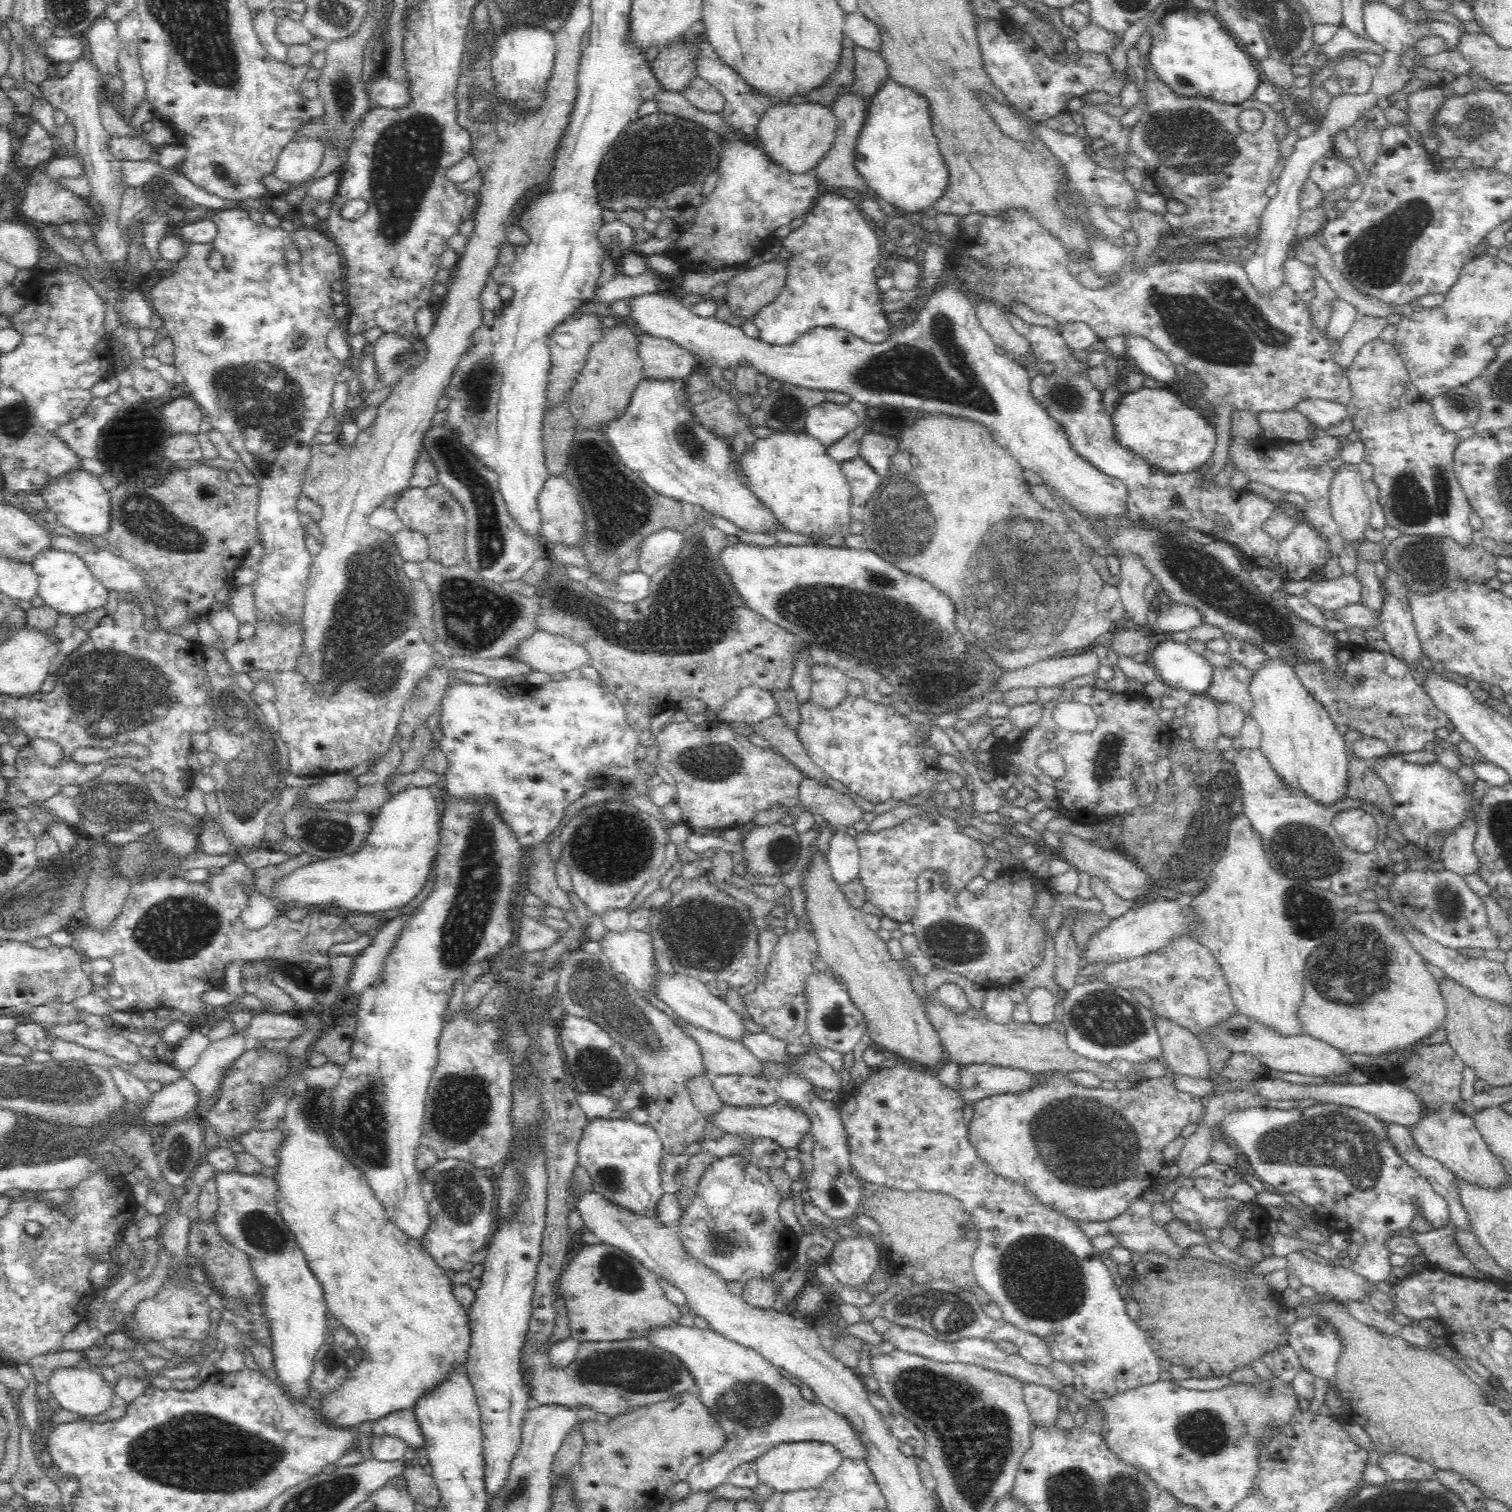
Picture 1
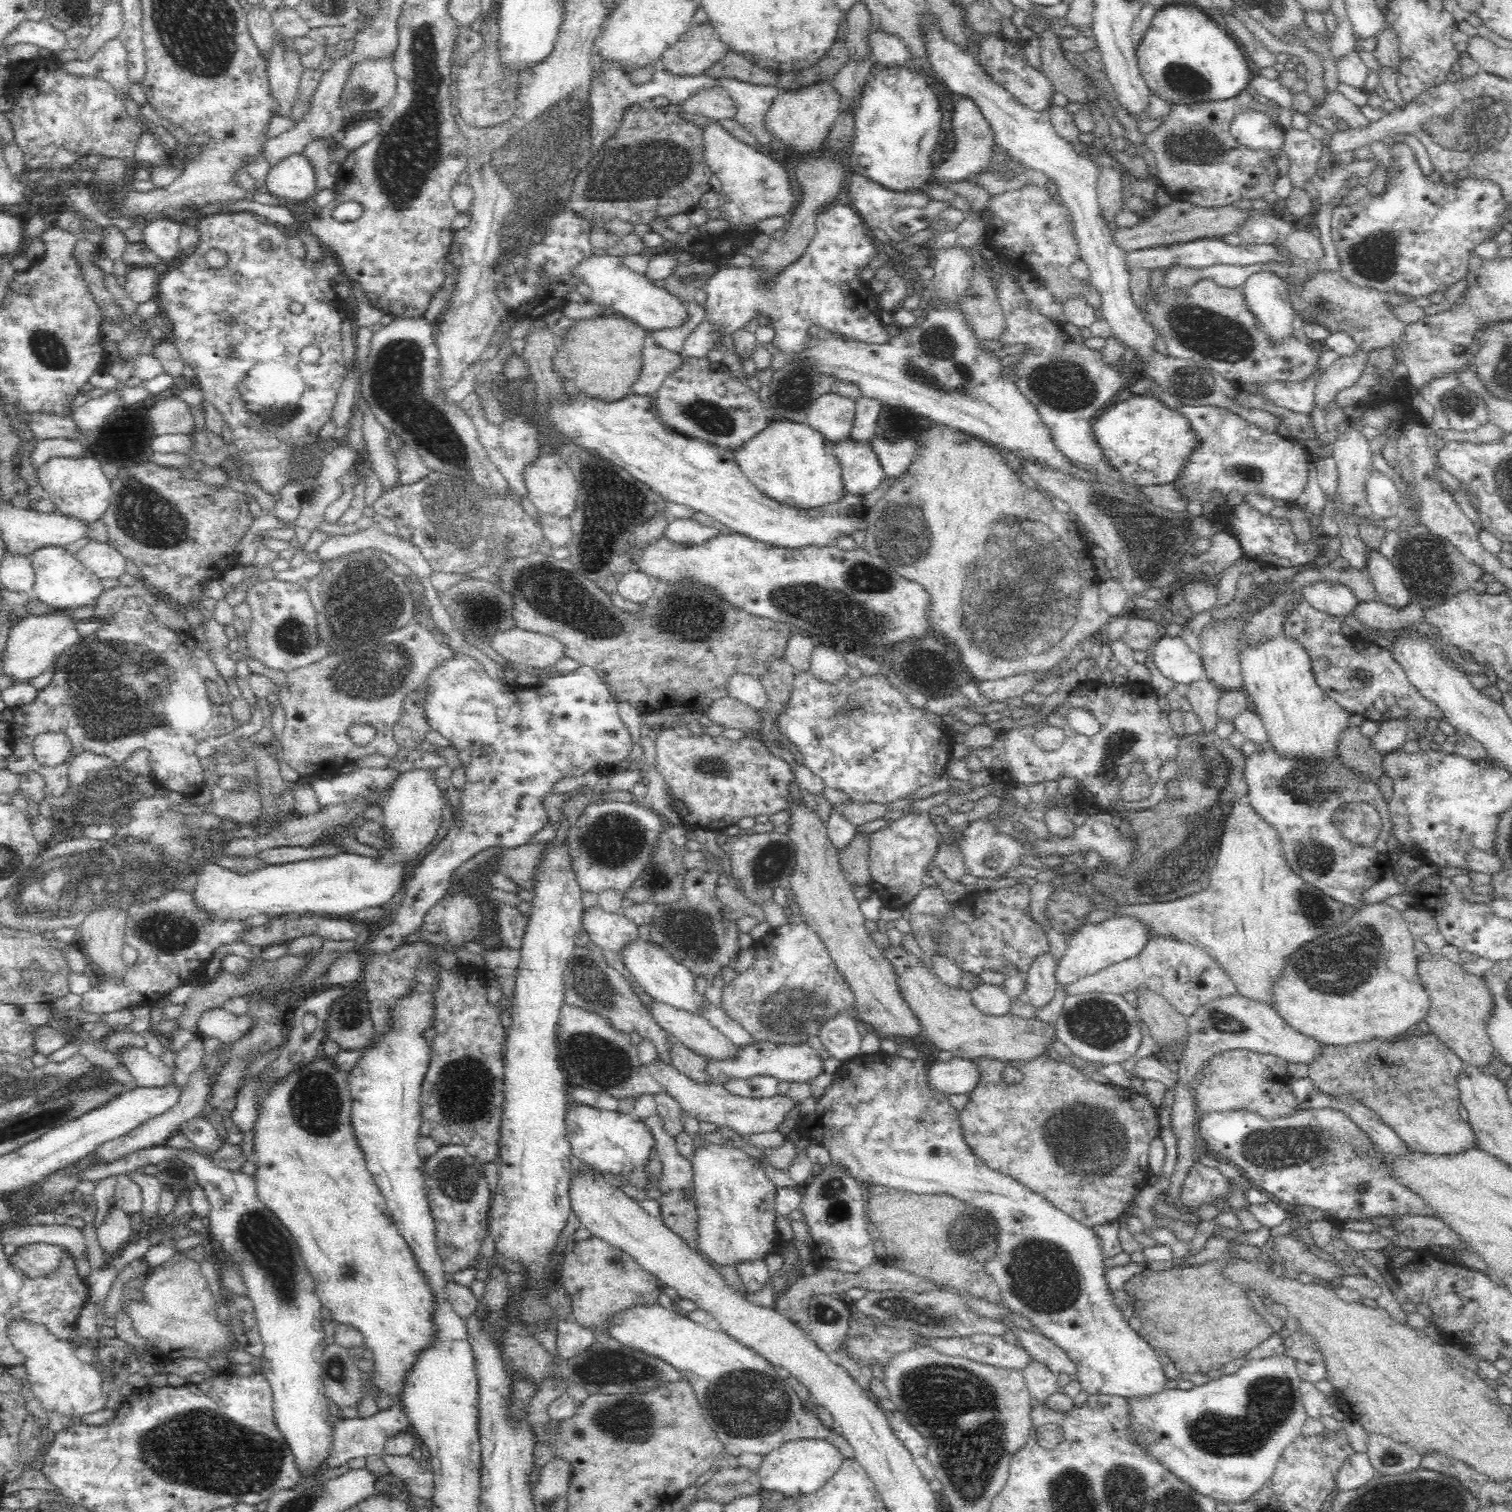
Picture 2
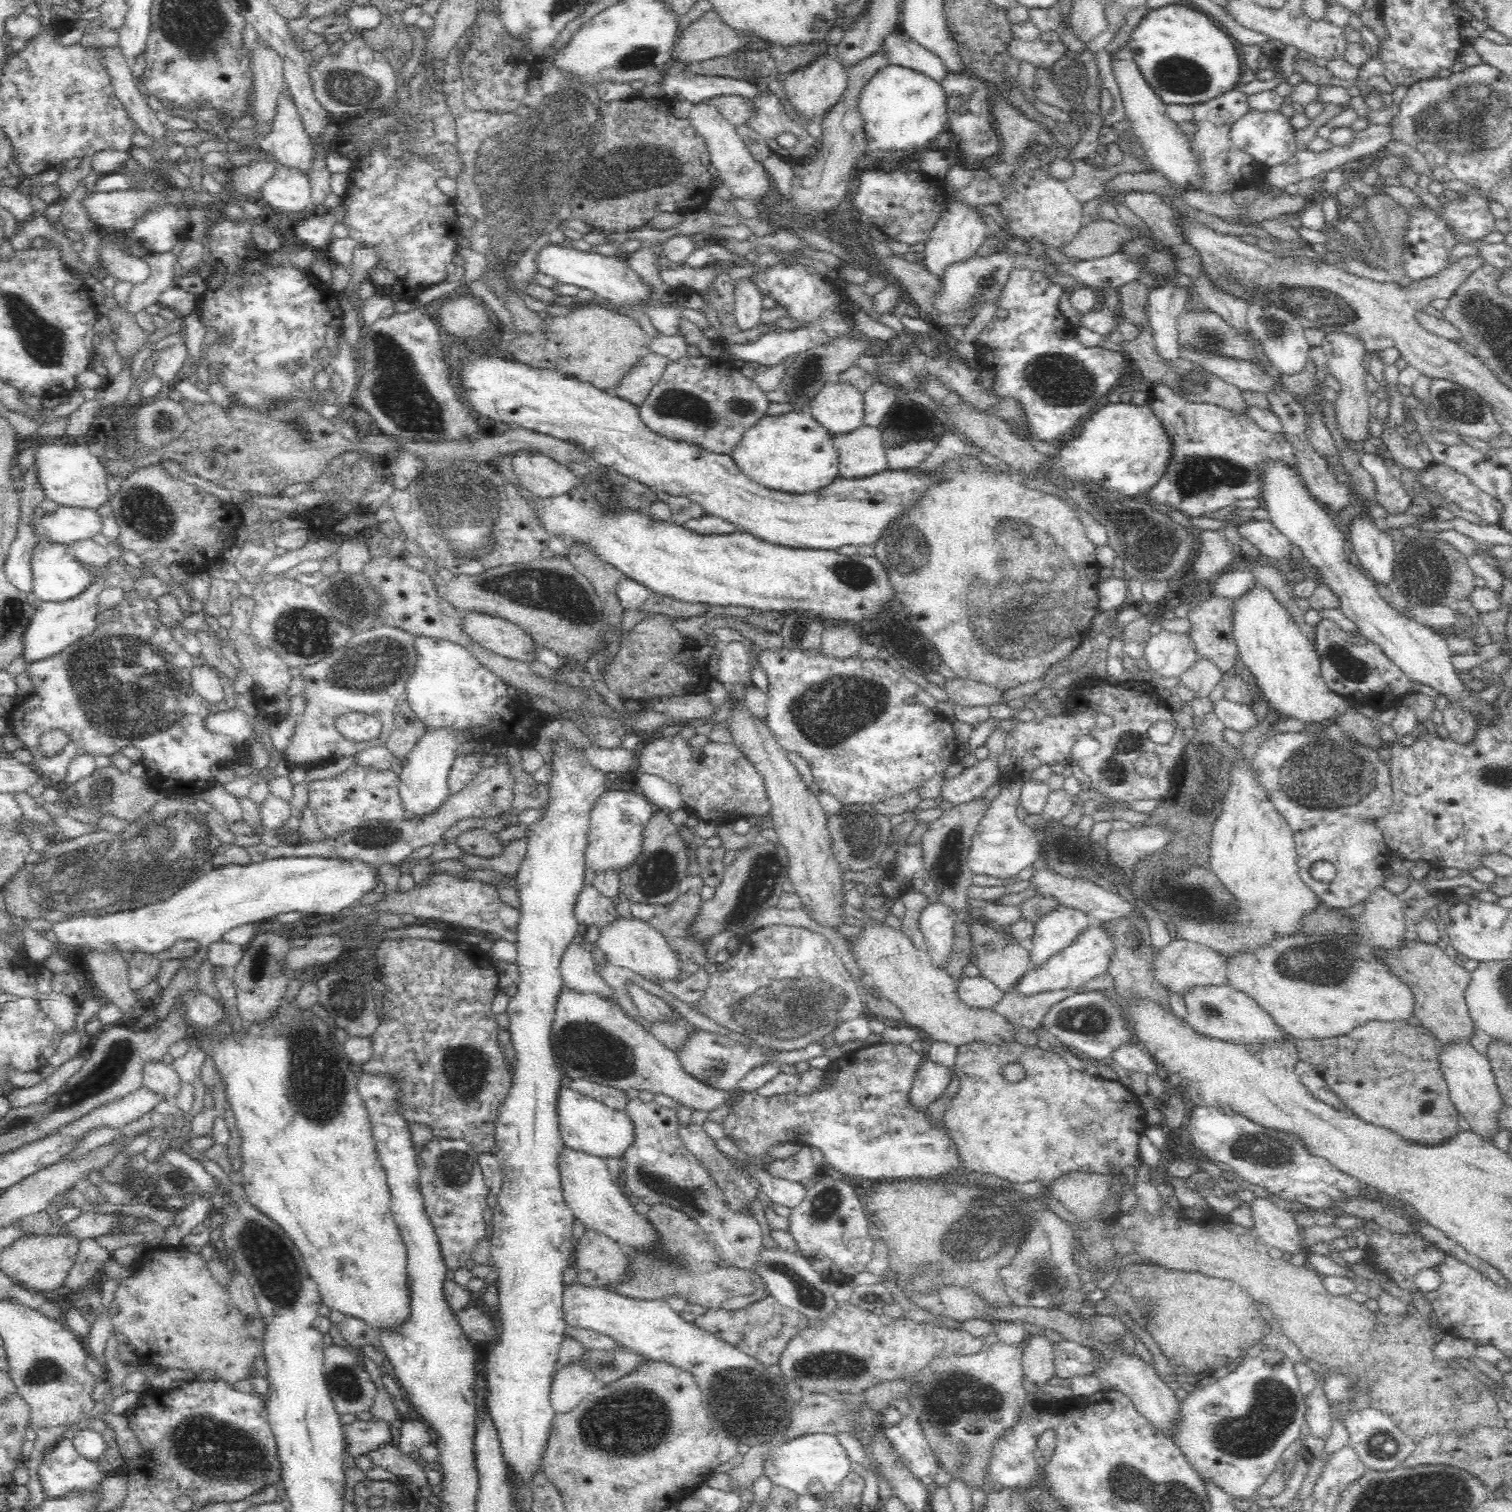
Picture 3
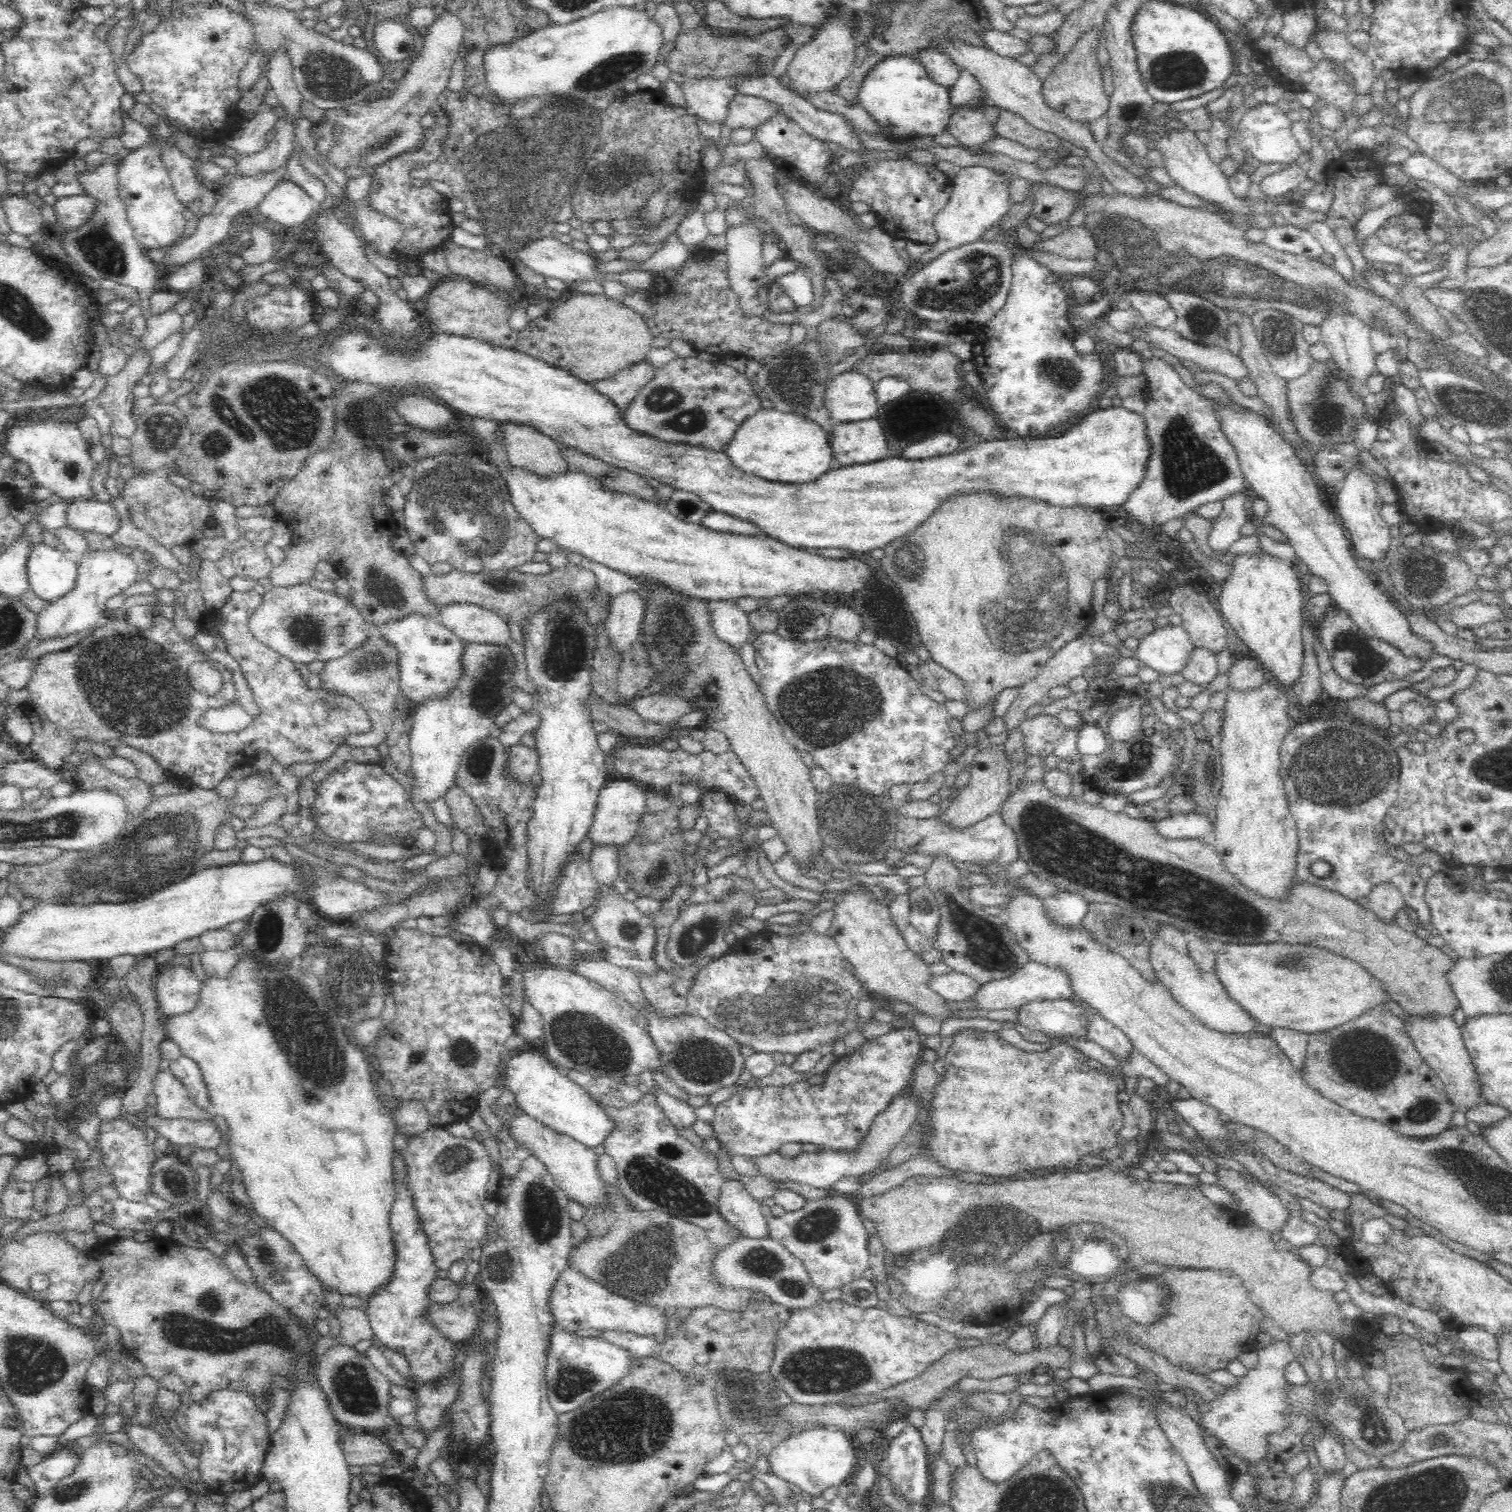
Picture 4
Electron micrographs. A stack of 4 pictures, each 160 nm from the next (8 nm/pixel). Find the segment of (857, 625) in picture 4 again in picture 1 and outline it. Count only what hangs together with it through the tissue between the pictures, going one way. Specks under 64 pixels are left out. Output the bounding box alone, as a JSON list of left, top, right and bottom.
[811,664,848,712]

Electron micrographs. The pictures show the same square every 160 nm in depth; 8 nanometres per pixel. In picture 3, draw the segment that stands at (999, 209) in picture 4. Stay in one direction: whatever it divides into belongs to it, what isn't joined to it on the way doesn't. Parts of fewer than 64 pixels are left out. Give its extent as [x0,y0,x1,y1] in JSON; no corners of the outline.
[924,192,986,279]

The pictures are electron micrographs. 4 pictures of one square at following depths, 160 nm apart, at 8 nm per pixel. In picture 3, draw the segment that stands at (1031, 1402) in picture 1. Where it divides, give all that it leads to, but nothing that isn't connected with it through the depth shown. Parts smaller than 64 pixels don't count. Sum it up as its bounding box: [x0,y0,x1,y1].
[1022,1329,1055,1386]

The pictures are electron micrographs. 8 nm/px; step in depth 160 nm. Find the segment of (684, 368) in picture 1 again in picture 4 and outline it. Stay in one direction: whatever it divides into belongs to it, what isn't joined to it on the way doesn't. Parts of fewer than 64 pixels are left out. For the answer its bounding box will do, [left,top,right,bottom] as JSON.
[591,360,656,414]

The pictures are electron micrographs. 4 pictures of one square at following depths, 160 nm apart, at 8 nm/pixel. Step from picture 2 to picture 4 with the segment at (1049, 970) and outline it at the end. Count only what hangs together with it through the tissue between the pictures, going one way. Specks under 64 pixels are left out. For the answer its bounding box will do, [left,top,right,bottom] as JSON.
[1042,890,1090,930]

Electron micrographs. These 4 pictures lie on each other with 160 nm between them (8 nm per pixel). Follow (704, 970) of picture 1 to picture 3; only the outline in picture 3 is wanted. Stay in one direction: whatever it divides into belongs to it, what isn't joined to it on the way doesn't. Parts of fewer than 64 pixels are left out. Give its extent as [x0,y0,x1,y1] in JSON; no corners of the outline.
[647,874,710,973]

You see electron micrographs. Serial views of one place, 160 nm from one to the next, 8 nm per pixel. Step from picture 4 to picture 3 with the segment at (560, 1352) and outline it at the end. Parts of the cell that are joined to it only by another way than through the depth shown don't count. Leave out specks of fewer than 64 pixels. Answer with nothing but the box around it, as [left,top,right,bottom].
[550,1360,592,1414]

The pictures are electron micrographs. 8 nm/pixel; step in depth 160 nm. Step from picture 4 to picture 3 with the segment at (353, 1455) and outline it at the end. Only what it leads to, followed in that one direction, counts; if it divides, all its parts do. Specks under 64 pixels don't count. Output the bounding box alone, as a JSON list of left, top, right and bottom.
[368,1443,433,1493]

